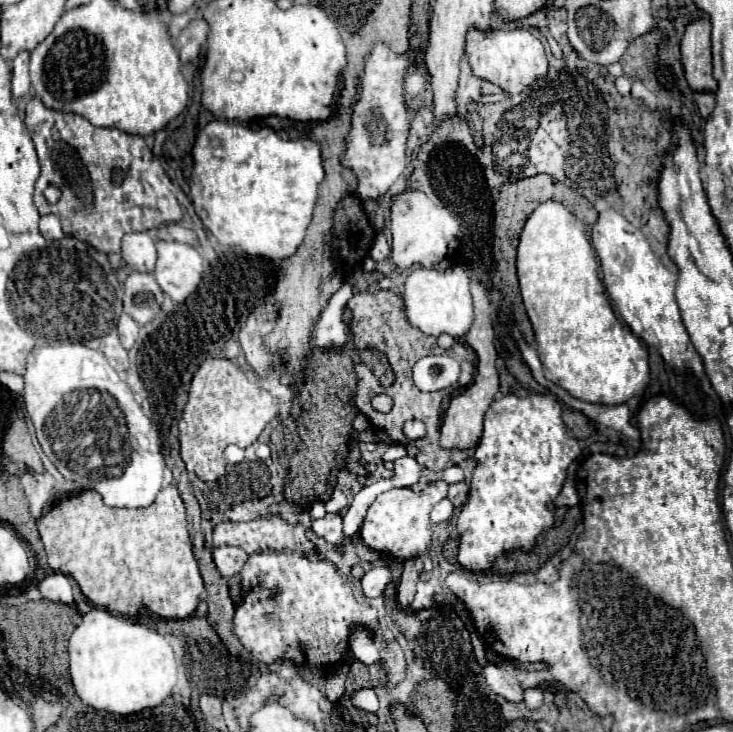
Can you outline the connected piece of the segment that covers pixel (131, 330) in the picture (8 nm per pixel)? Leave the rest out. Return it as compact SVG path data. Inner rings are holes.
M126 314L120 316L120 320L118 320L118 334L120 334L122 346L126 350L130 350L134 346L136 338L138 338L138 330L140 330L140 326L130 316L126 316Z

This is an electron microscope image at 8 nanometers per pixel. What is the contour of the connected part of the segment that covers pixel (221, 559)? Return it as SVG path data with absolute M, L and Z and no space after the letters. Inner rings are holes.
M220 546L220 548L214 548L212 558L220 576L230 578L242 570L244 562L248 560L248 554L238 546Z

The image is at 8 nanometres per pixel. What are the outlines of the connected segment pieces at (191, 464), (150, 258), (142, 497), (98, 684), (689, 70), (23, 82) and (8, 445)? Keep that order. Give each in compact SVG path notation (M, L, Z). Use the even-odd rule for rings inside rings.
M206 358L200 364L180 420L182 460L188 472L194 472L204 482L214 482L224 474L222 452L228 444L248 448L258 440L266 424L280 414L278 398L270 396L233 364L236 363L227 358Z
M132 232L122 238L122 256L132 270L154 272L156 246L148 232Z
M84 344L38 346L24 372L24 404L44 454L68 480L102 494L108 506L150 506L162 488L160 438L106 356Z
M104 608L82 614L82 622L68 640L68 656L78 698L96 710L122 716L148 710L162 704L176 684L176 660L168 638L148 622L134 622Z
M692 20L682 36L682 66L684 76L692 90L716 90L716 80L712 78L712 54L710 54L710 20Z
M20 52L12 60L12 98L22 98L30 90L30 76L28 76L28 62L30 52Z
M16 420L10 430L4 436L4 452L10 456L14 462L24 464L28 470L34 474L44 474L46 468L32 444L32 436L28 432L28 426L24 420Z

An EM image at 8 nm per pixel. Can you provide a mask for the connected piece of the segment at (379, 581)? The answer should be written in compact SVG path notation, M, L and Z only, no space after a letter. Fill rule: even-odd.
M382 566L382 568L372 568L370 572L366 572L362 576L362 592L366 598L378 598L382 596L386 584L390 582L390 570L388 566Z

